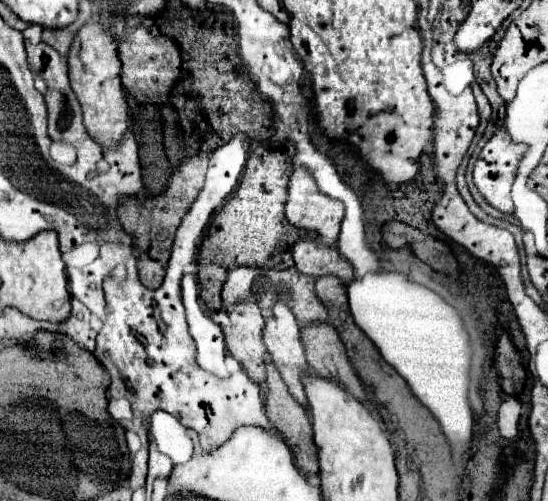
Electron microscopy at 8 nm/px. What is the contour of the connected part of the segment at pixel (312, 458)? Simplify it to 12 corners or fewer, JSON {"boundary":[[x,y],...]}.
{"boundary":[[267,362],[269,422],[283,434],[305,476],[317,474],[317,448],[305,408]]}

